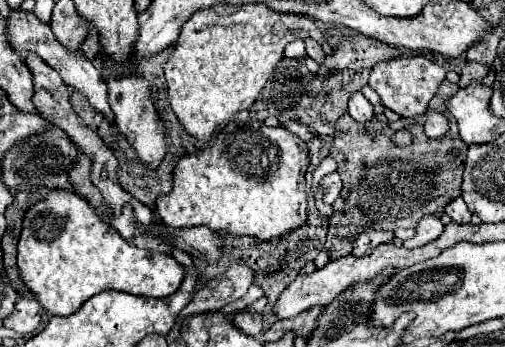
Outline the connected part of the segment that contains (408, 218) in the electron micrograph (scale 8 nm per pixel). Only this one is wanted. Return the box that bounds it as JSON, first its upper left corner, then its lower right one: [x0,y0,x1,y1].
[325,114,467,260]

